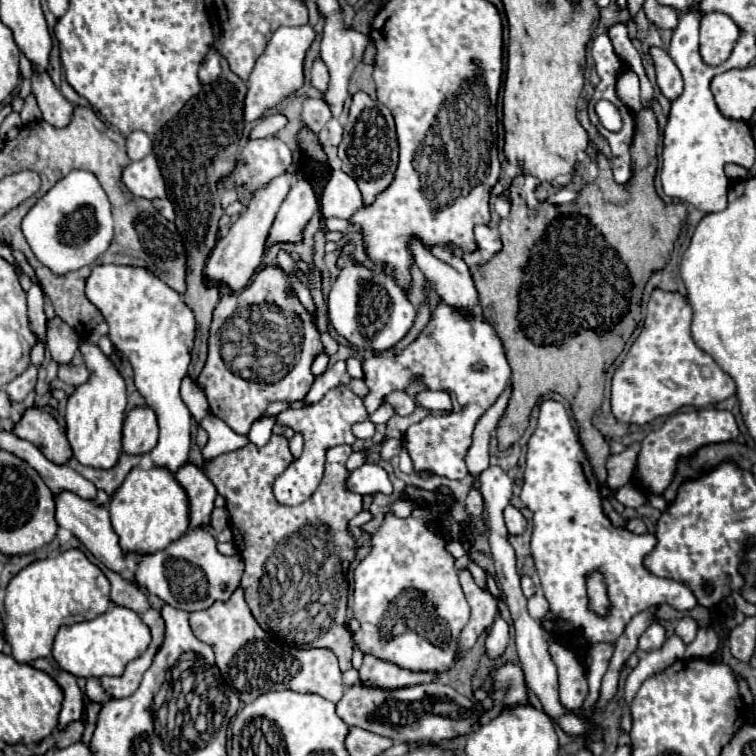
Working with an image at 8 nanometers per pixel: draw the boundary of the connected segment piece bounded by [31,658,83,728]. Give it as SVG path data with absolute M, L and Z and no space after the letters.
M53 658L45 660L33 660L33 668L47 672L61 688L63 688L63 704L61 704L61 716L59 716L59 728L65 728L69 722L79 720L83 714L83 694L75 682L75 676L69 672L63 672L59 664L55 664Z

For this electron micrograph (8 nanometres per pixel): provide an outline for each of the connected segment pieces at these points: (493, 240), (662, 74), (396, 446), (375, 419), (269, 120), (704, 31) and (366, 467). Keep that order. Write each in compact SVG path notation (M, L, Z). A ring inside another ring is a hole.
M483 224L475 226L475 242L479 250L487 250L489 254L495 254L502 248L498 230Z
M651 46L649 54L651 54L653 64L655 64L657 84L659 84L661 92L669 100L675 100L683 92L683 78L681 78L681 72L679 72L677 64L671 60L671 56L667 54L667 50L663 50L663 48Z
M391 438L391 440L387 440L387 444L383 446L381 456L383 456L383 458L395 458L395 456L399 456L399 452L401 452L401 440Z
M381 404L381 406L369 416L369 420L371 420L373 424L387 424L393 414L395 414L395 410L393 410L389 404Z
M271 114L271 116L263 118L263 120L249 132L249 138L267 138L267 136L273 136L273 134L279 132L285 124L287 124L287 118L285 118L283 114Z
M711 12L701 20L701 58L705 64L723 64L735 44L737 26L735 22L719 12Z
M363 464L361 468L353 470L347 488L351 492L361 492L361 494L373 494L373 492L383 492L383 494L393 494L391 482L387 478L387 472L379 464ZM361 484L361 486L359 486Z

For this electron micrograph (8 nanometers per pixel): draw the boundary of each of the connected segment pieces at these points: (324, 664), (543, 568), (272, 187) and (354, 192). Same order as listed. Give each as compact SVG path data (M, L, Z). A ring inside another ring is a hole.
M241 588L227 602L215 602L207 610L193 612L189 616L189 624L193 634L213 648L221 676L245 704L253 702L259 694L275 688L319 694L331 702L337 702L343 696L343 672L337 664L335 652L331 652L329 648L291 648L289 644L271 638L261 630L261 626L249 612Z
M545 400L539 408L539 424L529 440L527 462L525 462L525 478L521 486L521 502L533 512L533 536L531 536L531 554L535 560L537 574L541 578L543 594L551 606L551 614L563 620L569 620L583 636L595 642L615 642L623 628L631 622L631 616L645 612L651 606L661 602L673 606L679 612L687 612L697 606L695 596L683 582L675 582L669 578L657 578L643 568L643 556L653 550L657 544L653 534L633 534L627 528L615 528L611 520L607 520L601 508L601 492L595 480L592 467L587 460L587 454L579 442L579 436L571 424L571 418L565 406L557 400ZM599 570L605 574L607 594L611 602L611 612L605 618L595 616L587 610L587 592L585 592L585 578L589 572Z
M287 170L283 172L283 176L277 176L275 180L271 180L271 184L267 184L267 188L259 188L259 192L251 194L251 200L245 208L245 212L233 222L233 226L229 228L229 234L225 238L219 238L217 246L213 248L207 266L205 266L205 274L209 282L227 286L229 290L243 290L249 280L253 278L253 274L263 266L263 254L265 254L265 242L271 230L271 224L275 220L275 214L281 206L281 202L285 200L289 188L291 188L291 180L293 180L293 172Z
M331 172L321 196L321 214L325 218L337 216L349 220L359 208L363 208L363 198L355 180L345 172Z

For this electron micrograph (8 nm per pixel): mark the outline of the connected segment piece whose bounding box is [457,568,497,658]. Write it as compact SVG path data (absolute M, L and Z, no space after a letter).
M467 568L459 570L459 582L461 582L465 598L471 606L471 618L469 618L467 626L463 628L463 632L459 634L457 658L463 658L465 652L473 648L477 638L493 624L493 620L497 616L497 600L487 588L481 588L473 580L473 576Z

